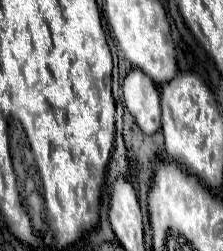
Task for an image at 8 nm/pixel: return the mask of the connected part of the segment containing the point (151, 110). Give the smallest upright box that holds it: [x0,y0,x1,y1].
[123,68,161,134]

